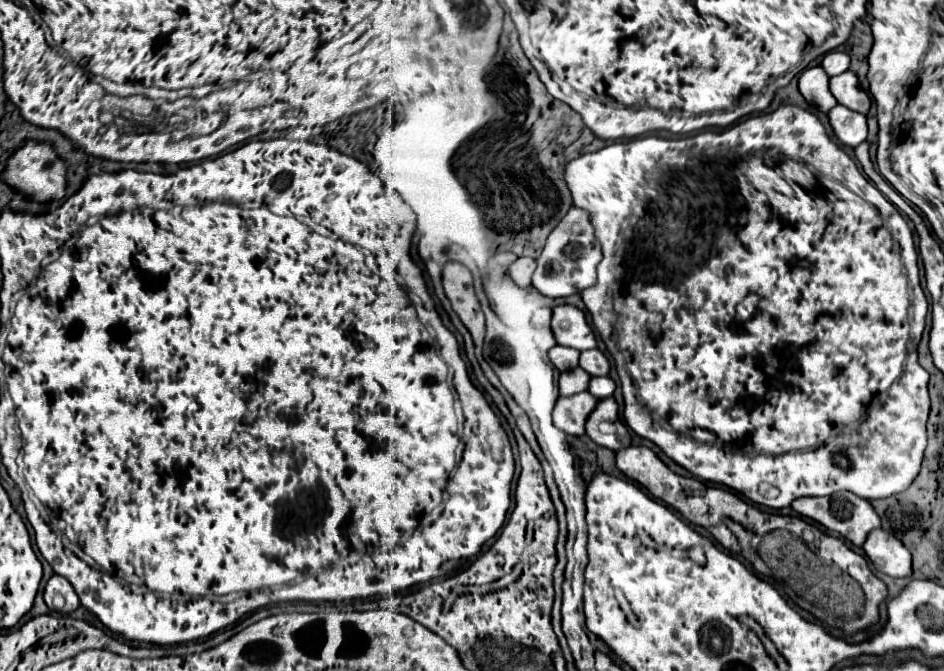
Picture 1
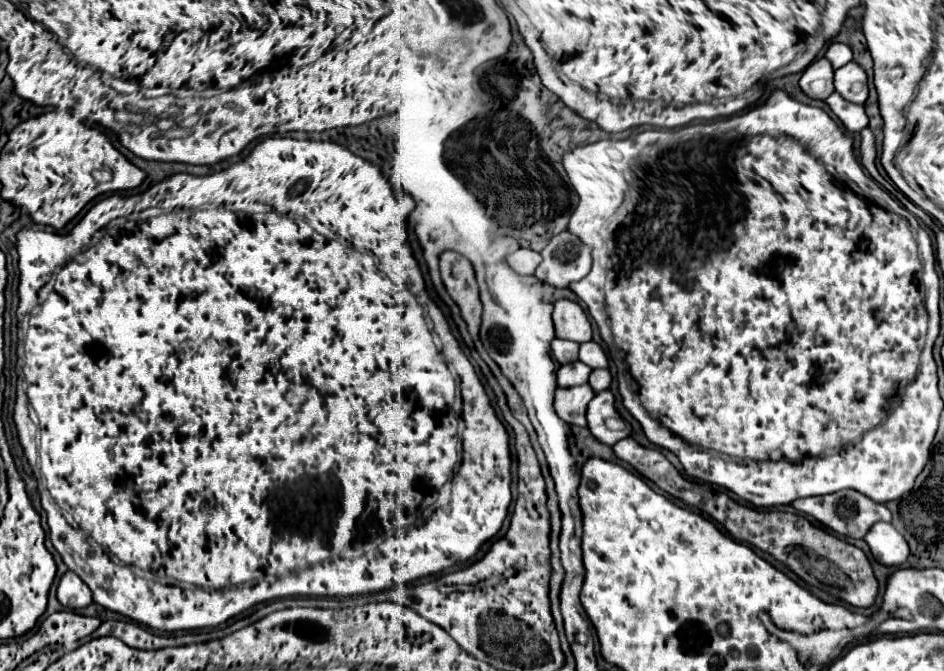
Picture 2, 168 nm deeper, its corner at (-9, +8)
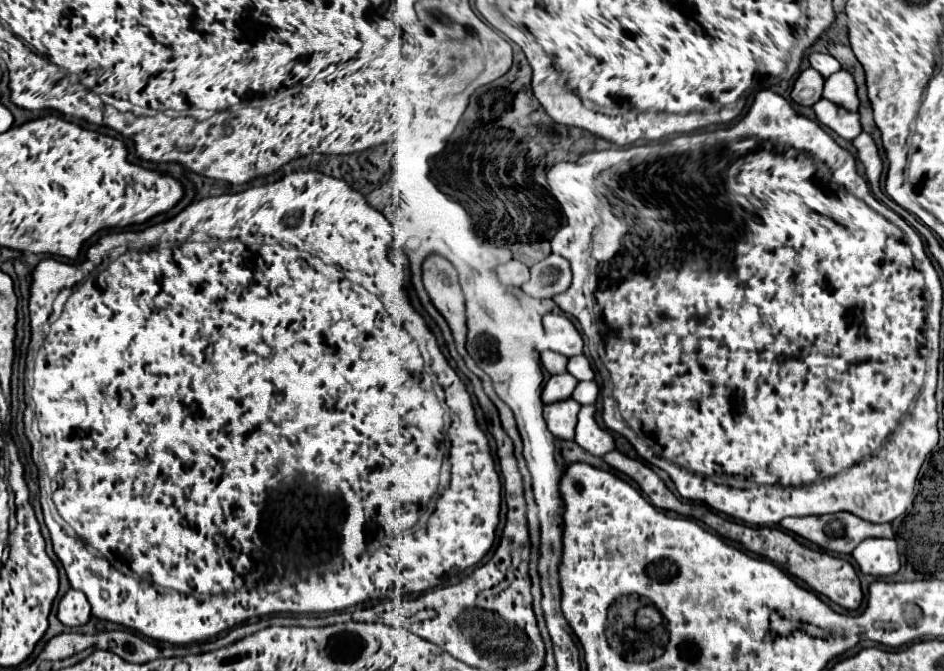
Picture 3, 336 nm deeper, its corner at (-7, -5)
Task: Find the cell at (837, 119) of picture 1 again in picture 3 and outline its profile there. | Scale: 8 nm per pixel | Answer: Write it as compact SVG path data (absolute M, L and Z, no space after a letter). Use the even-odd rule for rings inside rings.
M821 99L813 105L813 111L817 115L817 119L827 125L831 131L835 131L839 137L853 141L857 137L857 133L861 133L861 123L859 123L859 113L849 113L847 109Z

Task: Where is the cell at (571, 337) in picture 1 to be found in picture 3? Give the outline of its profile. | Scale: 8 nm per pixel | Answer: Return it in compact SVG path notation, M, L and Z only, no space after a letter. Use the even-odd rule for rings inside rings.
M545 315L543 327L549 339L549 349L565 357L575 357L583 353L583 337L575 325L563 315Z

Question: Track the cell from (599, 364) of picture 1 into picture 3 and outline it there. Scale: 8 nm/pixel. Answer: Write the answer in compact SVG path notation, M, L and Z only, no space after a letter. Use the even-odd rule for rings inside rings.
M577 355L577 357L569 359L567 371L573 377L577 377L579 381L591 381L591 379L595 379L595 371L593 371L593 367L591 367L591 363L589 363L589 359L585 355Z

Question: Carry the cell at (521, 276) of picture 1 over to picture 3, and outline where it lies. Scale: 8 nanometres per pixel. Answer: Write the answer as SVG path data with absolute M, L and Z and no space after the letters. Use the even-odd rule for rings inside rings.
M509 261L505 265L499 265L497 267L497 275L499 275L499 281L507 287L521 287L525 281L529 281L529 267L523 265L521 261Z

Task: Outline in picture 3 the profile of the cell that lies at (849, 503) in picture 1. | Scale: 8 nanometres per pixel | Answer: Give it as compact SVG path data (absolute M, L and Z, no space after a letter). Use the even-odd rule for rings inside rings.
M841 511L841 513L831 513L831 515L813 515L813 517L785 517L781 521L781 527L787 531L793 531L805 539L809 539L811 543L819 545L825 551L833 551L833 553L853 553L853 549L869 537L893 537L891 525L885 523L869 523L863 521L861 517L855 517L853 513Z

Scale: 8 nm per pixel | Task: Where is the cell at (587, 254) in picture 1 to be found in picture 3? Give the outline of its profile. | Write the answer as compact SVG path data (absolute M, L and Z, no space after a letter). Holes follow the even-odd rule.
M551 253L531 267L531 279L521 289L535 299L555 297L571 287L571 265L565 257Z

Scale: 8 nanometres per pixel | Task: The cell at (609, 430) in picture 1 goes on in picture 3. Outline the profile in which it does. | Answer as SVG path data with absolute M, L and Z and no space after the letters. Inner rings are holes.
M585 405L579 411L579 423L575 429L575 443L581 445L591 455L603 457L615 449L615 439L611 437L611 433L607 429L597 425L595 413L597 413L595 405Z

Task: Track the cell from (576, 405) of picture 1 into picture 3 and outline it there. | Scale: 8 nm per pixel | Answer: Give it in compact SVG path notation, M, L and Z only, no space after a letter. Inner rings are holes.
M565 399L565 401L545 405L543 417L547 421L549 431L559 439L573 441L579 409L581 409L581 405L575 399Z

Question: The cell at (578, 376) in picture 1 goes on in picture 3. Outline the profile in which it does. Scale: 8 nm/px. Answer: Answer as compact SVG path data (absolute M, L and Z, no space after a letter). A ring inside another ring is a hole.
M563 373L563 375L553 375L545 389L543 389L543 403L553 403L553 401L563 401L563 399L569 399L577 387L577 379L569 373Z

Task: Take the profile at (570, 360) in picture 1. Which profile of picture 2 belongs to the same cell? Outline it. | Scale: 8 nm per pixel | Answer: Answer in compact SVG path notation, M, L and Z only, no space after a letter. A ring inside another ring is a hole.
M555 338L555 340L551 342L551 352L553 352L553 358L555 358L559 364L569 364L569 362L575 362L575 360L577 360L579 344L577 344L577 342L571 342L571 340Z

